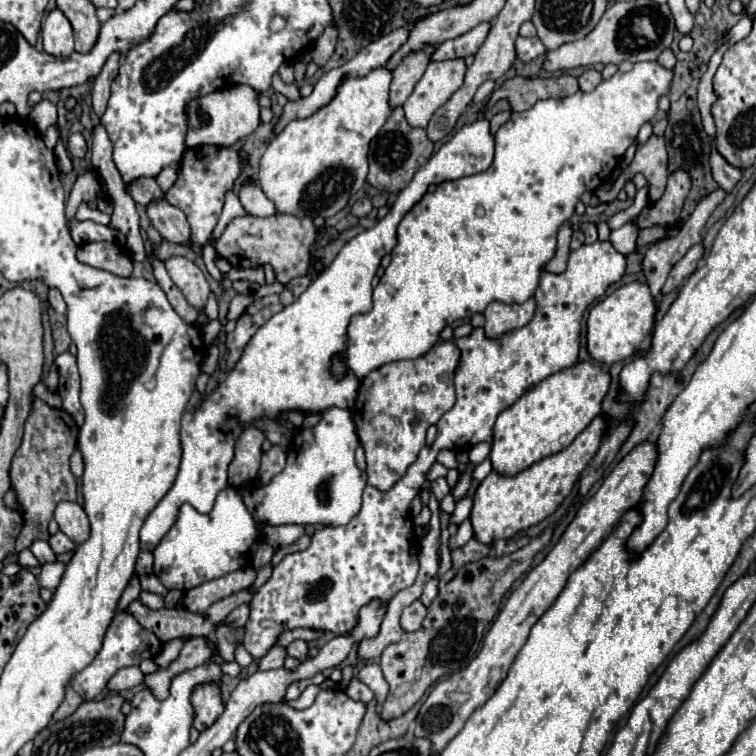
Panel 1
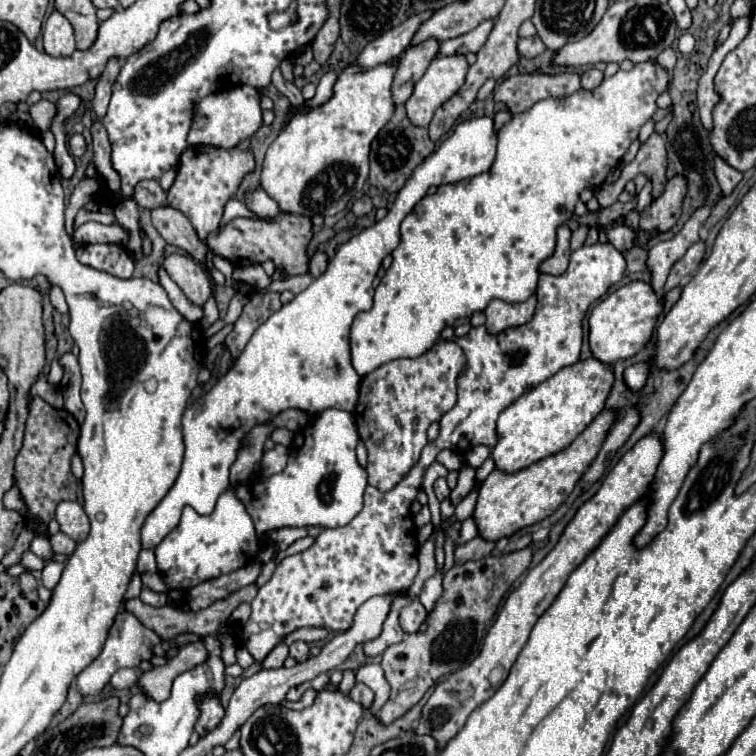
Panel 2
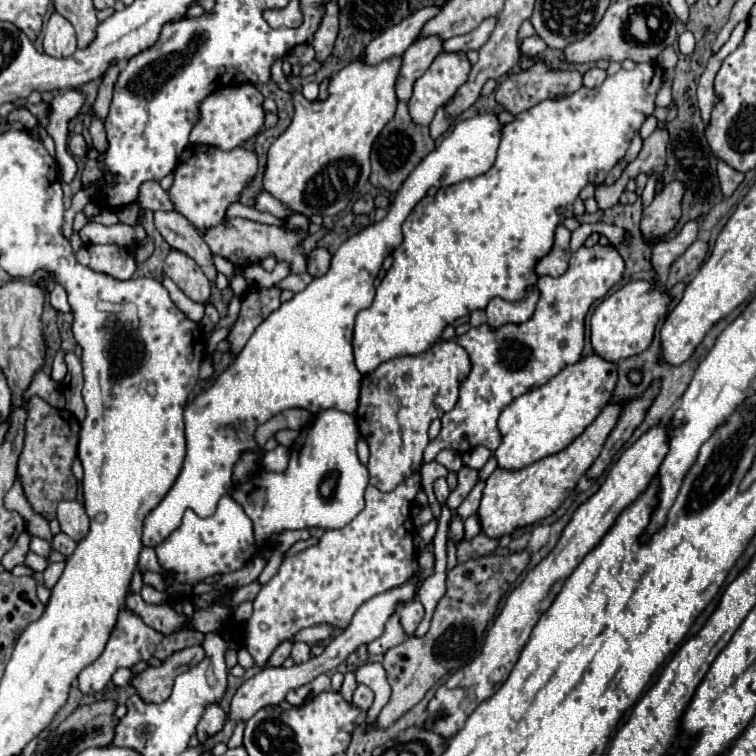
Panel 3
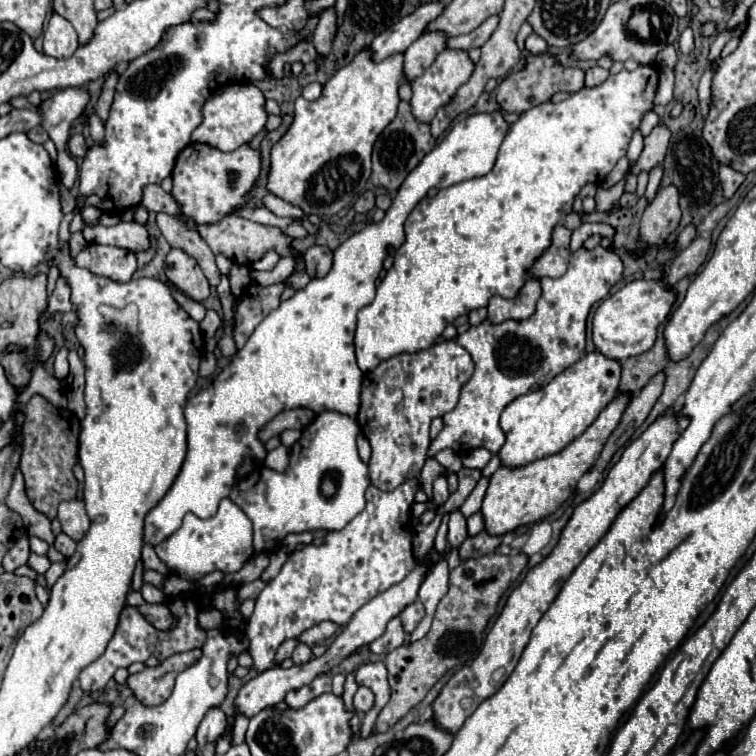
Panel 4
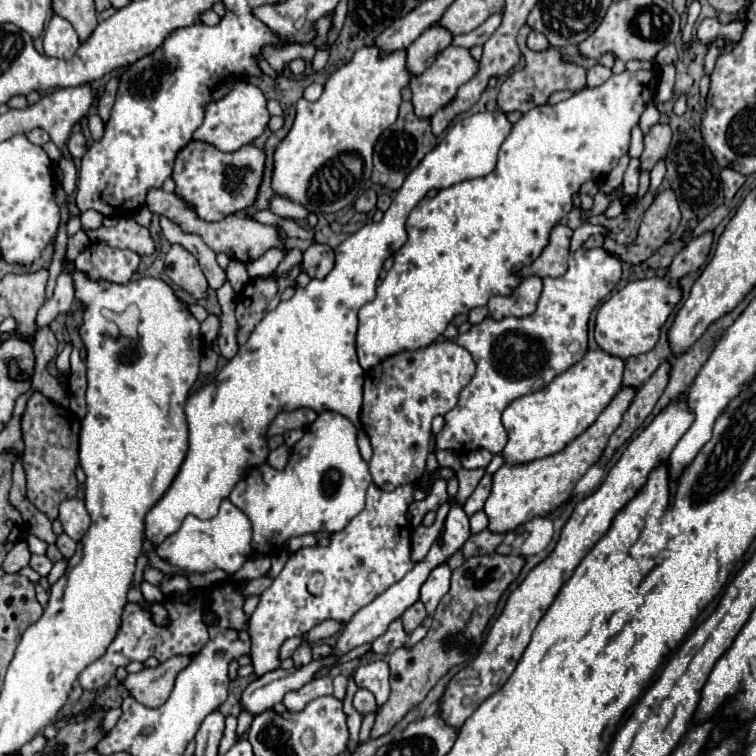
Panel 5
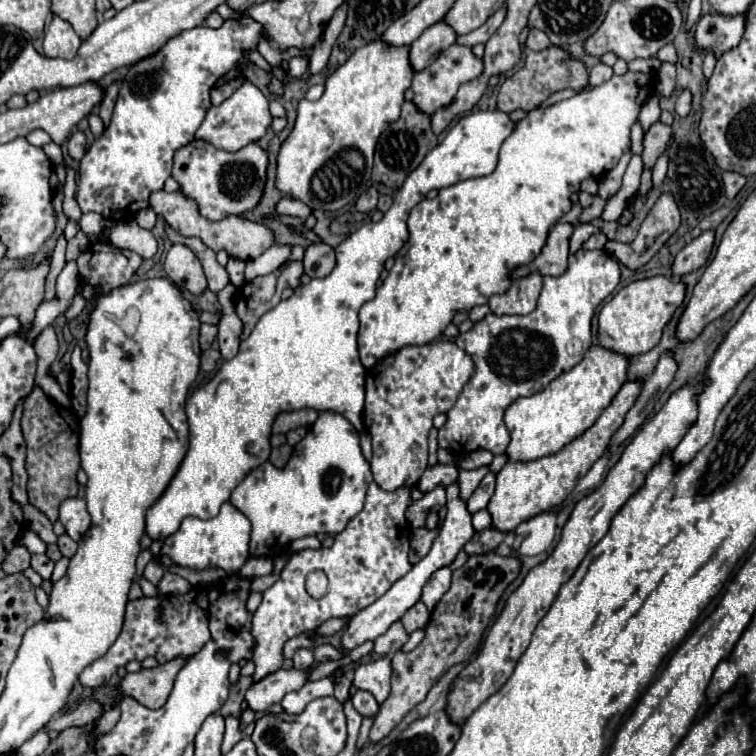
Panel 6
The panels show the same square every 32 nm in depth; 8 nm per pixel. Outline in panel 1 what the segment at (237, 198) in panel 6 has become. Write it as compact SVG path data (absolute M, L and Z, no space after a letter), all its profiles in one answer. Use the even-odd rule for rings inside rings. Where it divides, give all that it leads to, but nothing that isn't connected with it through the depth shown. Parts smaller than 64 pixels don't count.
M198 146L198 148L188 148L182 156L180 162L180 172L176 184L166 192L168 204L180 208L190 222L192 228L192 238L200 252L200 246L208 242L212 230L218 224L218 218L222 214L224 206L224 196L234 188L234 182L242 174L242 154L236 146L232 148L216 148L216 146Z

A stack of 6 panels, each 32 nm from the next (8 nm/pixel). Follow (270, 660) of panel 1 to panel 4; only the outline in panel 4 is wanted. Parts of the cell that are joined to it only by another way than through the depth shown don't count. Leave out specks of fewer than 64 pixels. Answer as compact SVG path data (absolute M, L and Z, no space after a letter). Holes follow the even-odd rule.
M290 638L290 640L286 640L286 642L278 648L278 652L276 652L276 662L280 664L282 660L290 658L290 656L292 656L292 648L296 648L296 644L298 644L298 642L300 642L298 638Z

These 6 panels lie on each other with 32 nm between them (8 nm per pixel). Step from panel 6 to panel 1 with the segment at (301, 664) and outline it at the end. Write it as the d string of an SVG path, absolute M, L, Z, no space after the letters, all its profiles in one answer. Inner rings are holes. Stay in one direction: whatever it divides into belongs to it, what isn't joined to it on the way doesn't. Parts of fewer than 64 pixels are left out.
M296 640L290 646L286 646L288 656L294 656L298 660L306 660L308 658L308 644L304 640Z

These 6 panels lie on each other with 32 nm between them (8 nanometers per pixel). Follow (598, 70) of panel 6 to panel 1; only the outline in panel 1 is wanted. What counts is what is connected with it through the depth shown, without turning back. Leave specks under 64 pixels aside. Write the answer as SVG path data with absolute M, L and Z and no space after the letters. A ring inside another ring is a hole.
M590 68L590 70L586 70L586 72L578 78L578 82L580 82L580 90L592 92L592 90L602 82L602 74L600 74L598 70Z

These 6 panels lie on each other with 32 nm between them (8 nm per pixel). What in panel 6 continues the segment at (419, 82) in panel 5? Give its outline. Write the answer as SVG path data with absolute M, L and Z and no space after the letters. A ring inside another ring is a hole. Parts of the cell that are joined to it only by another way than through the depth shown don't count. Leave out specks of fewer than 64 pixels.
M452 44L450 48L440 52L440 56L428 68L414 74L414 80L412 80L414 100L412 102L418 106L420 112L434 114L438 108L446 108L454 100L460 84L476 80L480 72L484 72L484 60L478 58L472 52L472 48L462 46L462 44Z

